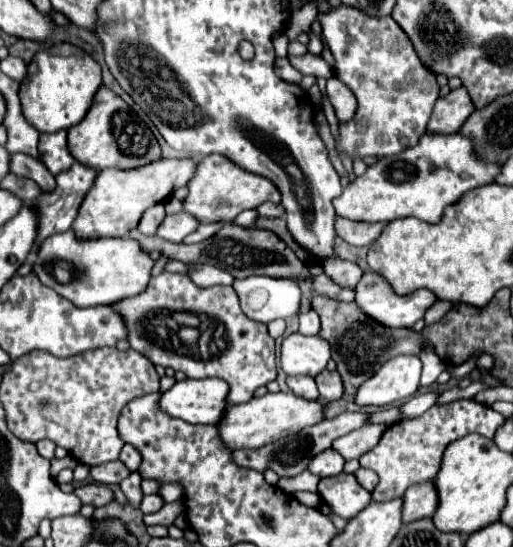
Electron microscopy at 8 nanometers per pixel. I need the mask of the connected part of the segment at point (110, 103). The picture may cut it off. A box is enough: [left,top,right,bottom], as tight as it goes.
[67,87,161,171]

